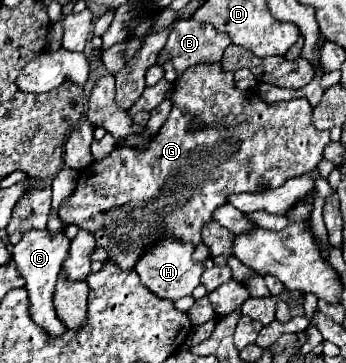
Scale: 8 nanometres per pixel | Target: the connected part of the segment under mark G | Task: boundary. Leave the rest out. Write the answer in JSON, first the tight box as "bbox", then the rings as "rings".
{"bbox":[59,64,329,270],"rings":[[[195,64],[195,68],[187,68],[179,74],[171,96],[171,114],[151,138],[149,146],[117,146],[107,158],[95,160],[89,170],[85,168],[79,174],[71,198],[59,208],[63,224],[75,224],[91,232],[95,240],[99,240],[99,246],[109,254],[109,262],[119,264],[121,270],[135,268],[145,250],[167,236],[193,244],[195,262],[207,260],[211,250],[201,240],[201,228],[213,220],[213,212],[219,206],[229,204],[231,194],[255,194],[311,172],[323,160],[323,148],[329,144],[329,132],[317,130],[311,124],[311,106],[307,98],[269,104],[257,94],[239,92],[233,84],[233,74],[223,70],[221,64]]]}

